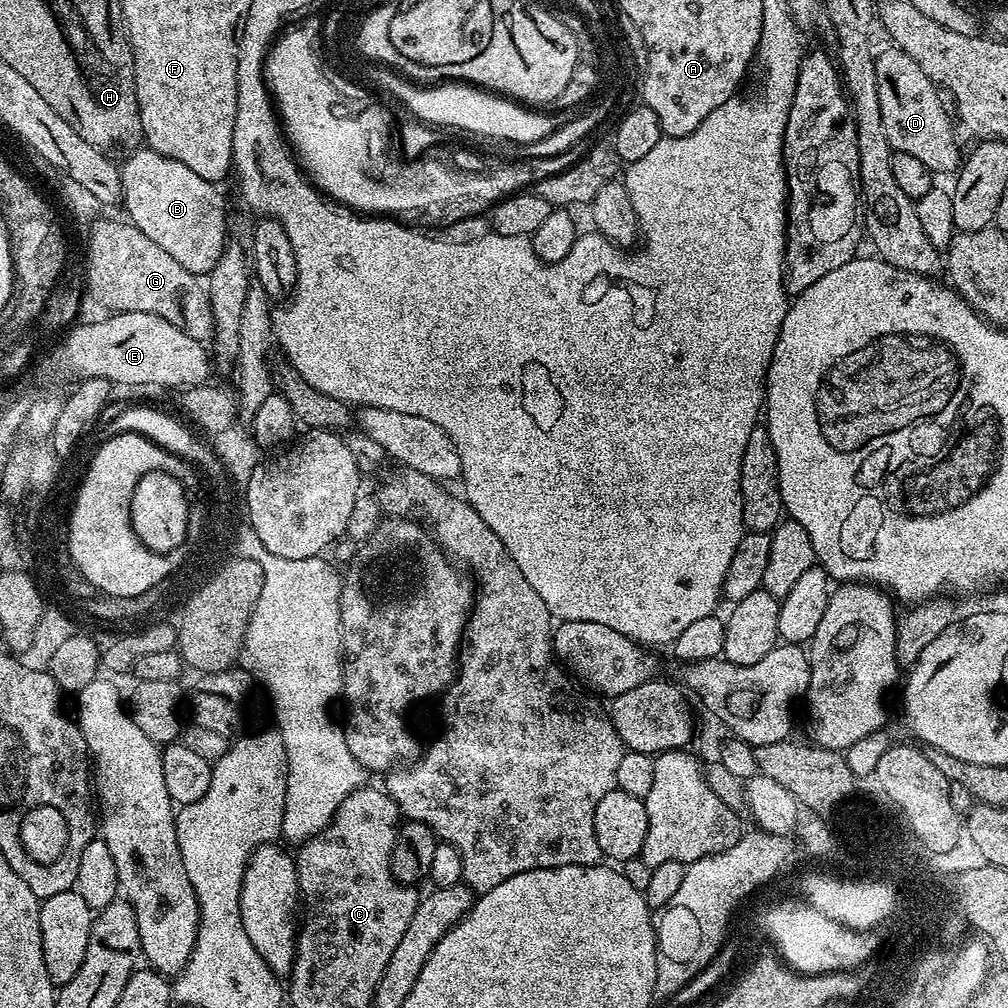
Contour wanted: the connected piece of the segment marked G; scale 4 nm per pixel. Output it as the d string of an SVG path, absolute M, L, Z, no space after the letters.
M100 219L91 221L92 229L88 232L87 295L96 298L109 313L158 314L158 318L166 318L166 322L178 326L190 338L211 341L214 318L201 277L170 258L131 222Z

